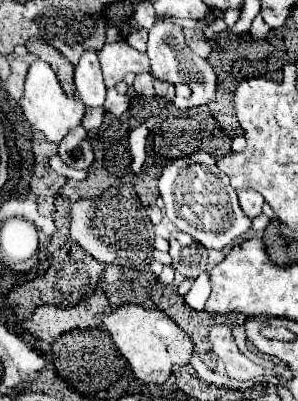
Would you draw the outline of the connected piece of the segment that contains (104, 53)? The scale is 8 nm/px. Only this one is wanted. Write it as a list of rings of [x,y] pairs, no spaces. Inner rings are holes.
[[[125,41],[107,43],[101,51],[97,51],[105,85],[115,87],[127,73],[141,73],[149,71],[149,59],[145,53],[129,47]]]

